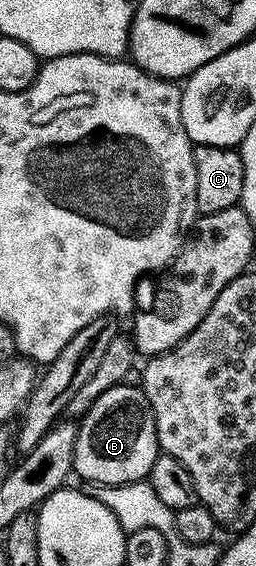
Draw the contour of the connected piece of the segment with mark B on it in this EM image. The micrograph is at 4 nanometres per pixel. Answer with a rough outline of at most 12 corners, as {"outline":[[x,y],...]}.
{"outline":[[140,386],[79,419],[73,469],[90,484],[148,480],[159,448]]}

